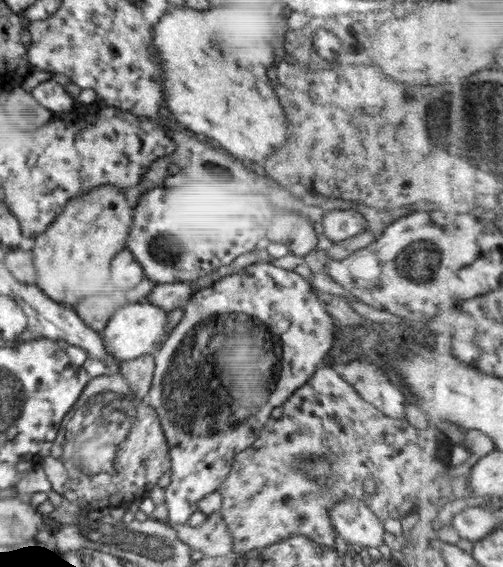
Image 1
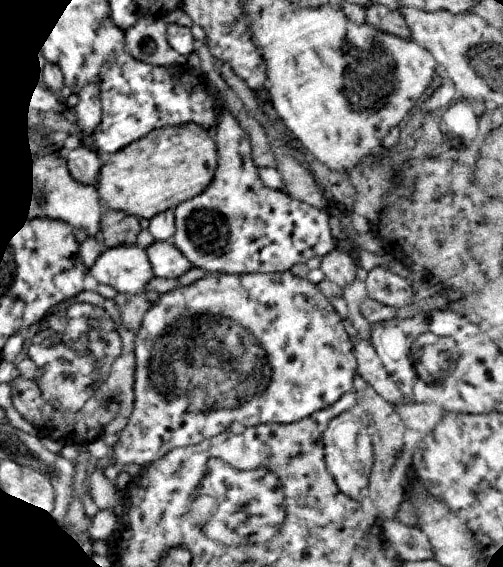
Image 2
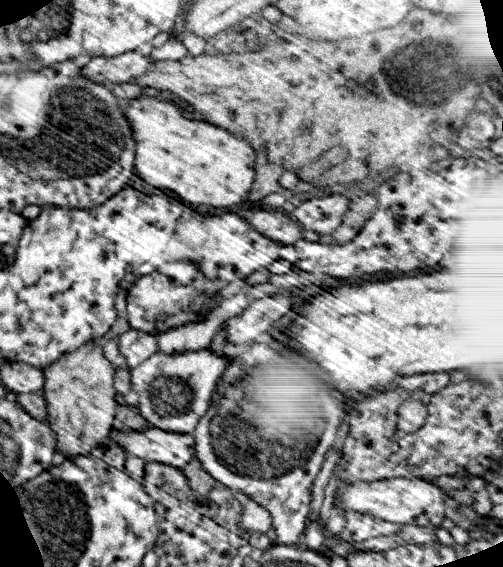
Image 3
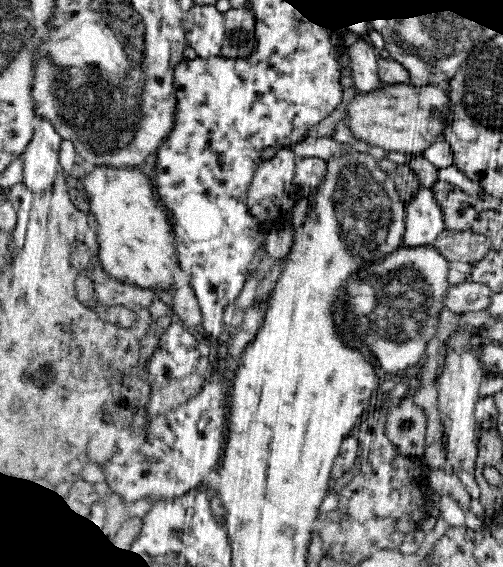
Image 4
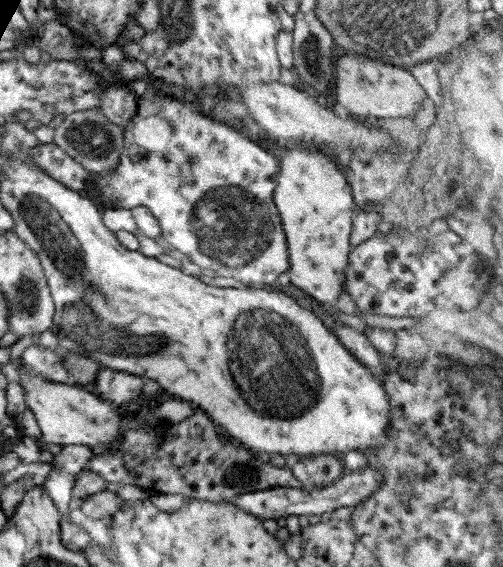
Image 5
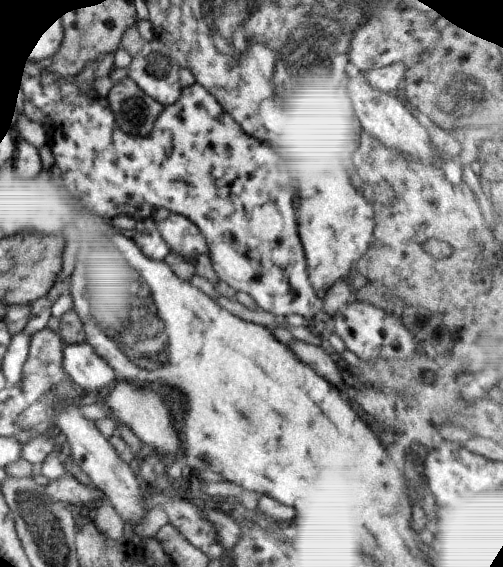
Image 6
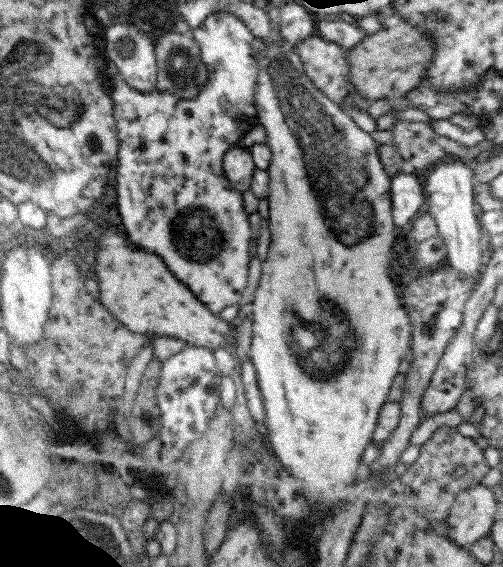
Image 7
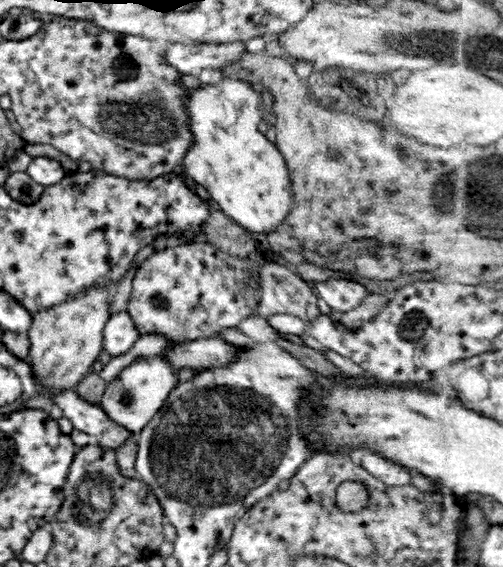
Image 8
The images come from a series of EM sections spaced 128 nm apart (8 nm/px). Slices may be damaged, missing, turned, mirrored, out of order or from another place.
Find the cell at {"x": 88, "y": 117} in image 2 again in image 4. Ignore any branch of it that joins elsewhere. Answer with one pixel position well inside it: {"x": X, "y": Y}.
{"x": 363, "y": 70}

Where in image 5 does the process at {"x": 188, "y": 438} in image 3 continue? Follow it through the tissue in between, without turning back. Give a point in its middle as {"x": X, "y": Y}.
{"x": 118, "y": 388}

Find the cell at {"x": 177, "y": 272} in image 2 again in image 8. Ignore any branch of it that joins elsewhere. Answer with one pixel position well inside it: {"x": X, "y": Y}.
{"x": 214, "y": 352}

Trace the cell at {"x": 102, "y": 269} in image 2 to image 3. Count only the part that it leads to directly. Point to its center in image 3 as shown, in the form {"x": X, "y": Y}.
{"x": 174, "y": 391}

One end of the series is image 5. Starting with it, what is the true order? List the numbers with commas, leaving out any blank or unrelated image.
5, 7, 6, 4, 3, 8, 1, 2

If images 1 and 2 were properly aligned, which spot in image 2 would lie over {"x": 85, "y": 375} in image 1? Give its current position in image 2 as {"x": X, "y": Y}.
{"x": 82, "y": 287}

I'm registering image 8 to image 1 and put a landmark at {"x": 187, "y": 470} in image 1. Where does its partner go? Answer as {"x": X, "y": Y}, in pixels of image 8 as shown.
{"x": 193, "y": 535}

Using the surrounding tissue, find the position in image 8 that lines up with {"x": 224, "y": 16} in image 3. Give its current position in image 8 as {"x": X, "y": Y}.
{"x": 343, "y": 50}

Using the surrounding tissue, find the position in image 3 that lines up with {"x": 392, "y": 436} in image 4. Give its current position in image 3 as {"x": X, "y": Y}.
{"x": 395, "y": 433}

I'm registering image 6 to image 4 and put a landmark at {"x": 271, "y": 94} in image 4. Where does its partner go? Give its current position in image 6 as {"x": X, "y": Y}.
{"x": 136, "y": 165}

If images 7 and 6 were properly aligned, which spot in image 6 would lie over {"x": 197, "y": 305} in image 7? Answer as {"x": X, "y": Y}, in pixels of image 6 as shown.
{"x": 309, "y": 285}

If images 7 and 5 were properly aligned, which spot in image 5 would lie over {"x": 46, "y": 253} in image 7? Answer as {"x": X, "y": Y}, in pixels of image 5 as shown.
{"x": 315, "y": 83}

